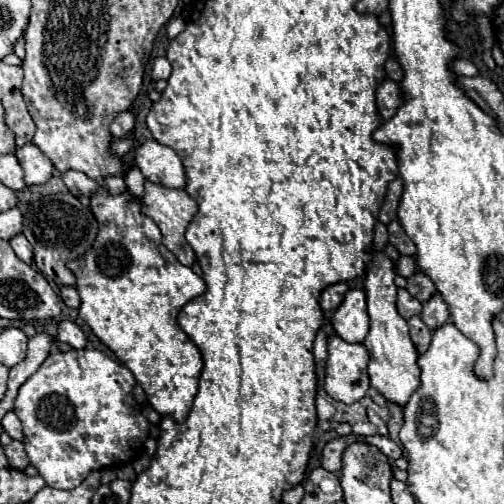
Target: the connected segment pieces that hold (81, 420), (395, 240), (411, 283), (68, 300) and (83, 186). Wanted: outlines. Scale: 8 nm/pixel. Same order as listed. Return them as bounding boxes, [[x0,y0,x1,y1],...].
[[15,348,149,490],[387,220,417,256],[407,272,435,302],[59,286,79,308],[61,170,99,196]]

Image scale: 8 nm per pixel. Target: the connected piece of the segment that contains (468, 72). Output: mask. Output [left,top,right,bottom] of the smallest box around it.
[453,58,479,76]

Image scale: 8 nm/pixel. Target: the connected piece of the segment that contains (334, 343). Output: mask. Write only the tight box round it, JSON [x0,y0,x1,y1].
[325,334,369,404]

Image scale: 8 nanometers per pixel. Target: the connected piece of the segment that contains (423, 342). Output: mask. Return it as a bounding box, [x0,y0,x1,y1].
[409,316,431,354]

